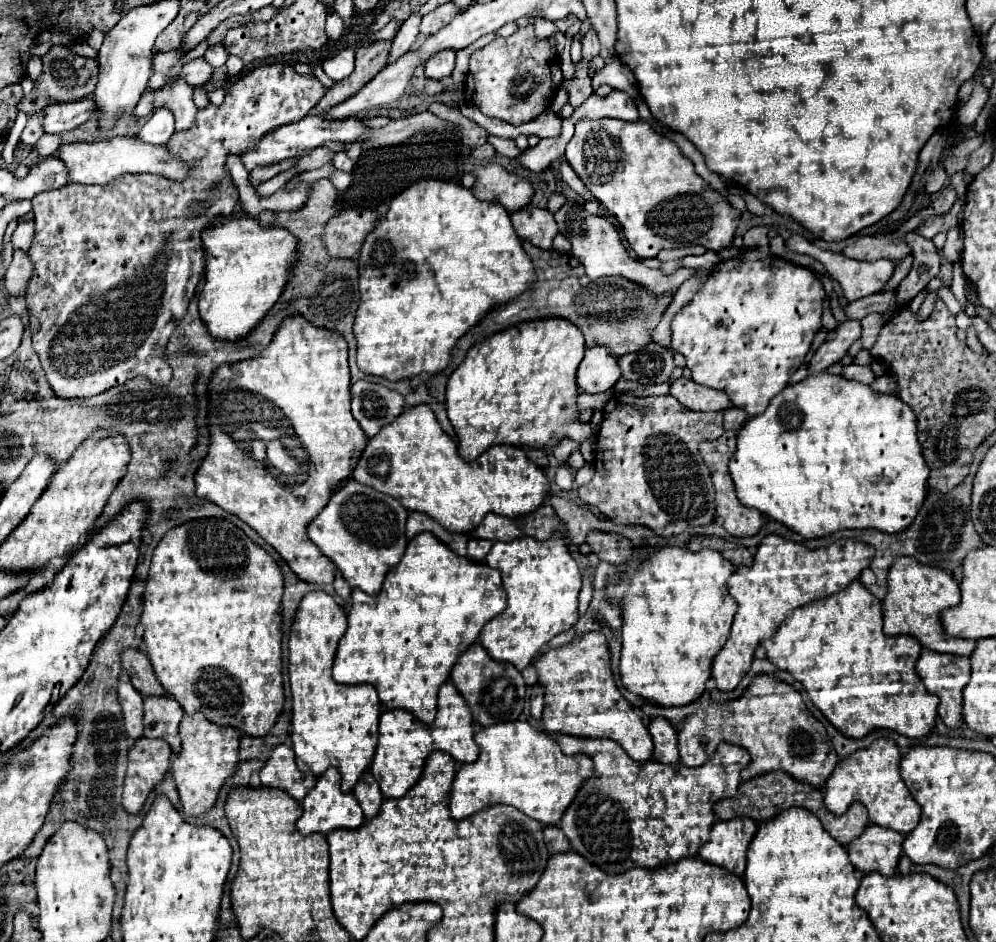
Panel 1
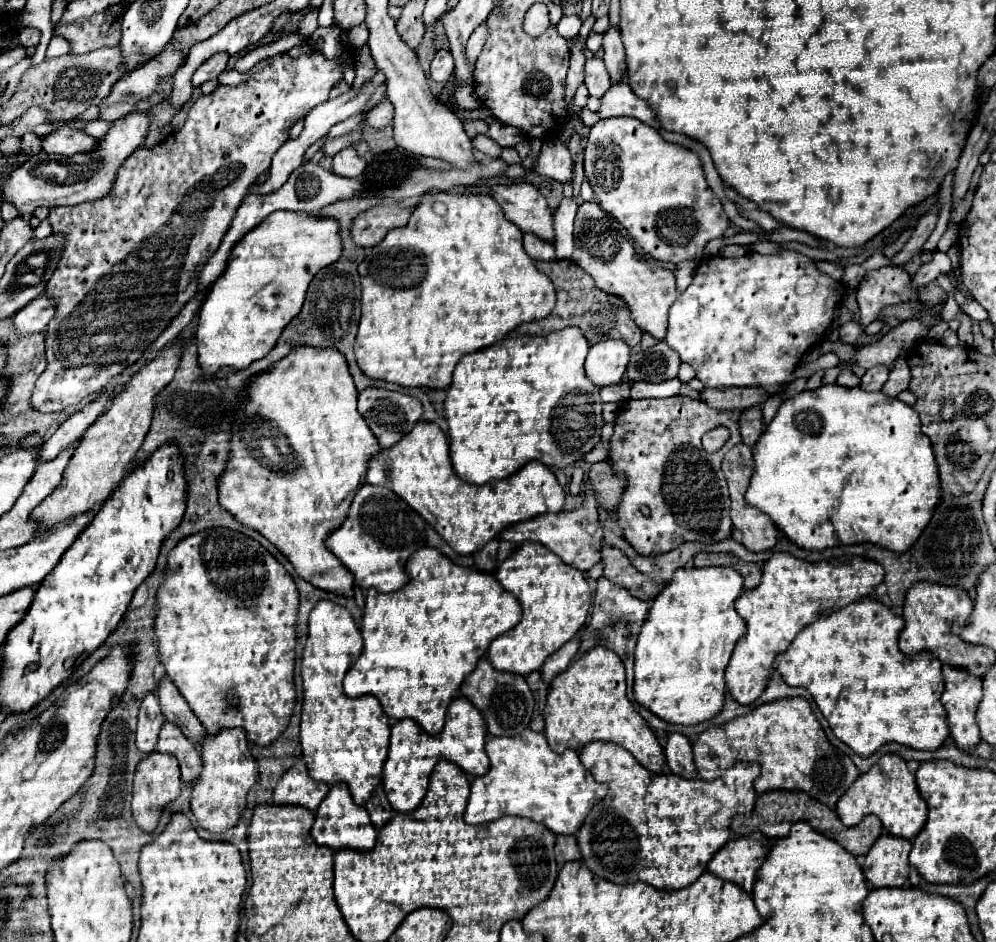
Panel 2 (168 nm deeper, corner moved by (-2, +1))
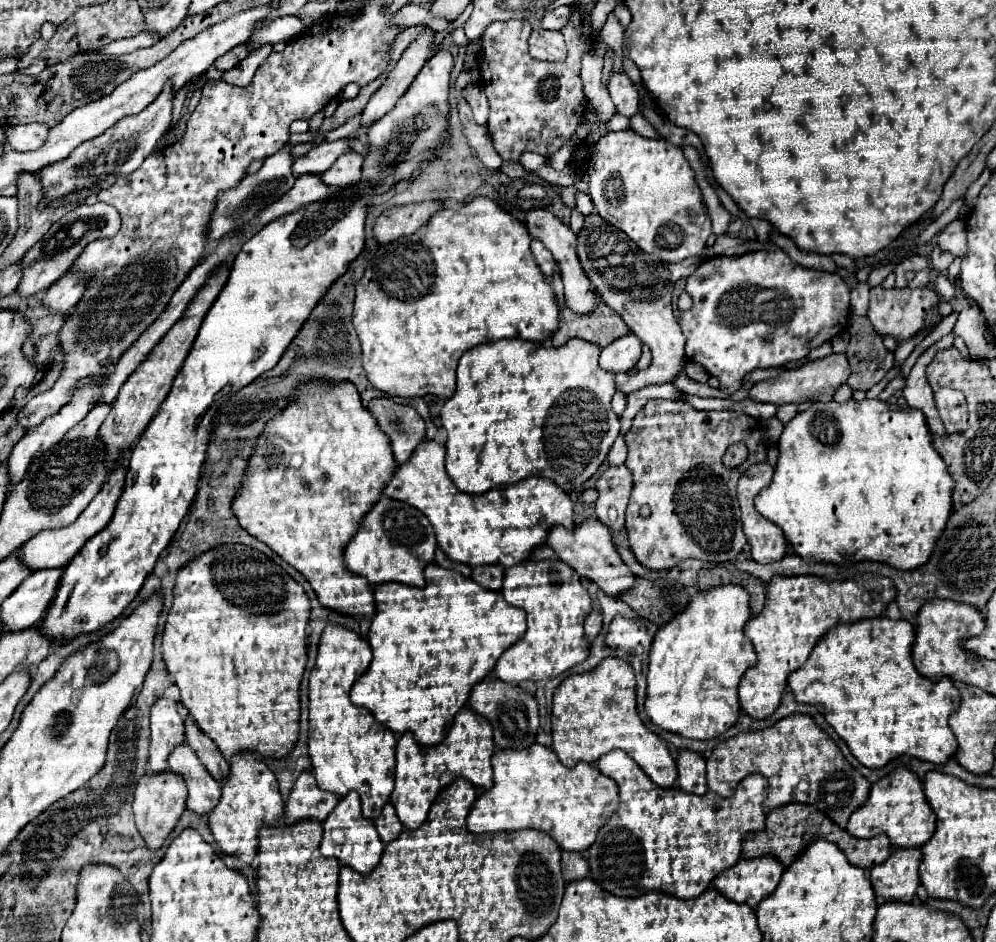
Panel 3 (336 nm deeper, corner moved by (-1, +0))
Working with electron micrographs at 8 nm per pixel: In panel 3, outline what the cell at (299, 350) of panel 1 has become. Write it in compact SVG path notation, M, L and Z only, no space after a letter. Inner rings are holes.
M307 384L299 398L289 402L279 416L269 420L263 436L259 438L251 468L247 470L243 488L233 504L235 518L243 530L265 542L285 562L299 570L313 586L325 608L337 610L345 616L373 618L373 586L357 574L347 574L343 550L355 536L363 516L381 498L383 488L393 478L395 470L397 462L393 458L391 440L379 428L369 410L363 408L353 384L339 384L339 388L327 388L327 384ZM263 458L279 458L279 464L271 466L269 460Z

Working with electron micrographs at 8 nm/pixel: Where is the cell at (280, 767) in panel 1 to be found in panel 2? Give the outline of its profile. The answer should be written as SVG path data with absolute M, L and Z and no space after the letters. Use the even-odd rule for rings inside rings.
M302 759L296 761L292 769L288 769L274 787L274 803L278 805L302 805L310 811L316 811L320 805L320 799L330 791L328 783L314 781L308 775L306 763Z

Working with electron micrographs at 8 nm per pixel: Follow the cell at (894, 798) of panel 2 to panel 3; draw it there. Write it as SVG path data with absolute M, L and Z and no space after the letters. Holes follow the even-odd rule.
M897 768L889 776L881 778L871 788L871 796L863 808L851 814L847 832L855 838L873 838L877 834L887 834L893 846L899 848L921 848L931 840L935 832L935 812L931 810L919 776L907 768Z

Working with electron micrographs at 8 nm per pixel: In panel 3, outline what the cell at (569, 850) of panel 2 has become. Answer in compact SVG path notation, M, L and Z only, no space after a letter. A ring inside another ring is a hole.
M561 852L561 856L563 856L561 860L563 878L567 884L573 880L581 880L589 874L589 864L579 852Z

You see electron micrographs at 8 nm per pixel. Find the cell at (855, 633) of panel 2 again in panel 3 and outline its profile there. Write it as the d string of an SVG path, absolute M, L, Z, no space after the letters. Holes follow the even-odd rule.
M885 616L881 618L875 618L875 620L861 620L861 622L855 622L855 624L841 624L841 628L835 628L831 634L825 636L825 640L819 640L817 648L813 648L805 668L793 672L789 676L789 686L797 698L797 702L801 704L811 704L815 706L827 720L827 724L839 734L841 740L845 740L845 744L849 746L851 754L867 768L883 768L885 764L889 764L891 760L899 758L899 756L913 756L913 758L919 758L919 760L925 760L925 762L933 762L933 764L947 764L947 760L957 752L957 740L955 740L955 734L951 732L949 728L949 716L959 708L959 690L953 686L951 680L939 680L939 684L931 684L931 680L923 680L923 676L919 676L919 672L915 672L915 666L913 666L913 660L911 660L911 648L915 644L915 628L907 622L907 620L889 620Z

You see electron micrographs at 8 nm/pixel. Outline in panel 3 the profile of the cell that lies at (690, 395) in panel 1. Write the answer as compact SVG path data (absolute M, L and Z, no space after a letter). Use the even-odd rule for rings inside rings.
M829 354L825 358L807 362L795 370L785 370L777 378L757 382L751 390L749 396L761 402L771 402L771 404L803 404L803 402L829 402L833 400L835 392L839 386L843 386L849 378L849 364L845 354Z

